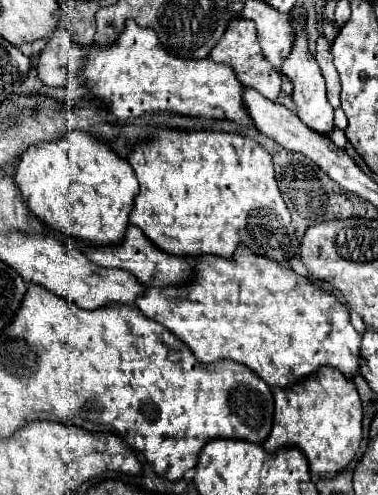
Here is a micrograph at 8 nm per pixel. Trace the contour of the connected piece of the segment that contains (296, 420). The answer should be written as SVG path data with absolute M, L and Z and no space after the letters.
M320 368L314 376L308 376L304 382L294 384L294 388L272 390L276 408L274 408L274 428L264 442L264 450L274 454L280 448L296 446L310 464L312 478L330 478L338 472L344 472L346 466L356 458L362 442L362 402L352 380L346 380L336 368Z

